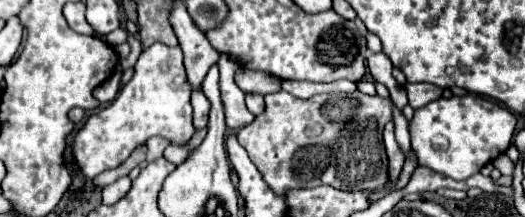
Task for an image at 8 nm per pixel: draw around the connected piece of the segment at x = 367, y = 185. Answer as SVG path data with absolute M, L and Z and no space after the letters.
M286 91L266 95L266 109L250 125L242 127L238 143L248 151L250 161L258 167L264 181L278 195L286 195L286 189L306 189L318 185L332 185L342 191L376 191L388 183L388 157L382 145L382 127L392 121L392 101L380 95L354 93L330 93L314 95L312 99L296 99Z

